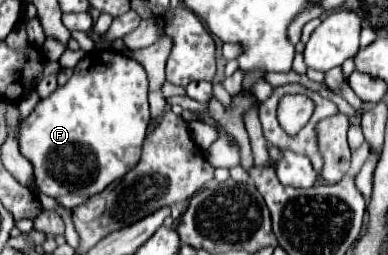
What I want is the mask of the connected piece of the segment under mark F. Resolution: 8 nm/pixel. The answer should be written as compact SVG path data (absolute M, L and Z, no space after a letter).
M92 50L76 64L72 78L40 100L32 114L22 120L20 152L34 166L38 190L66 208L76 208L138 164L148 122L148 78L142 64L116 50Z

